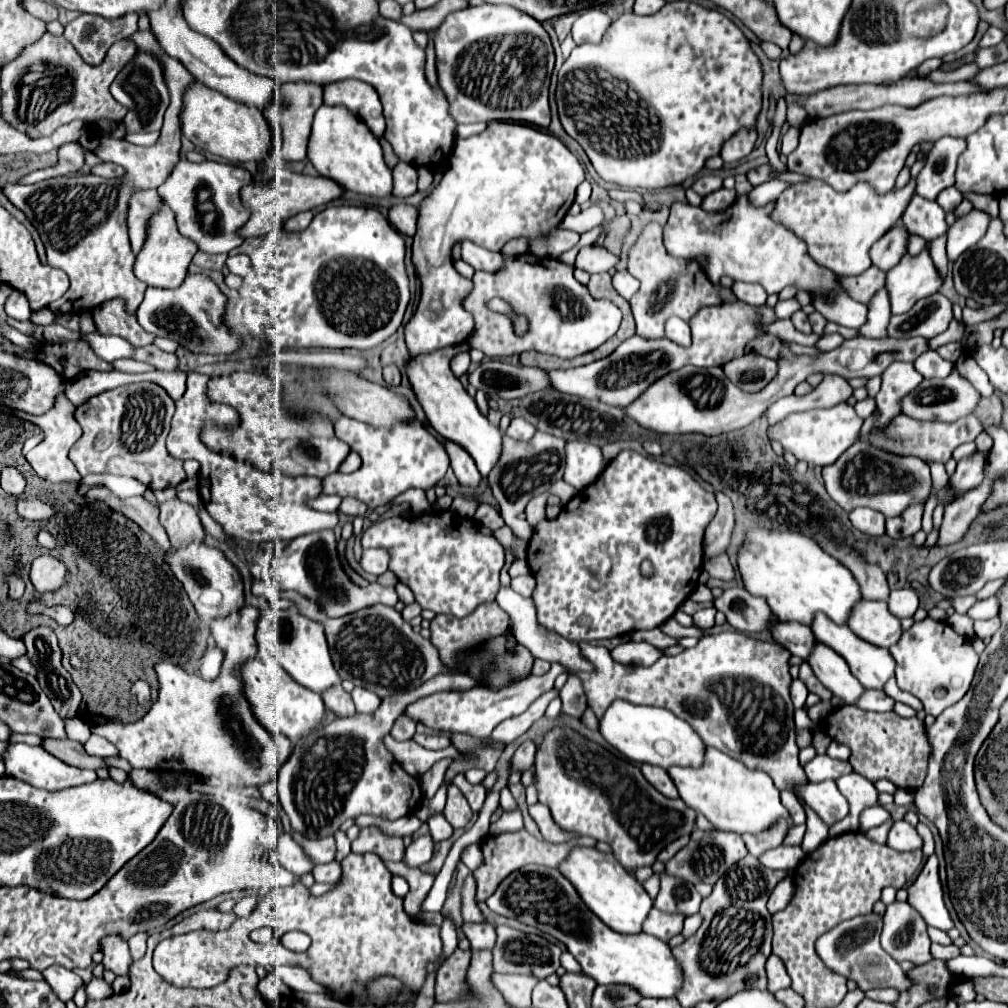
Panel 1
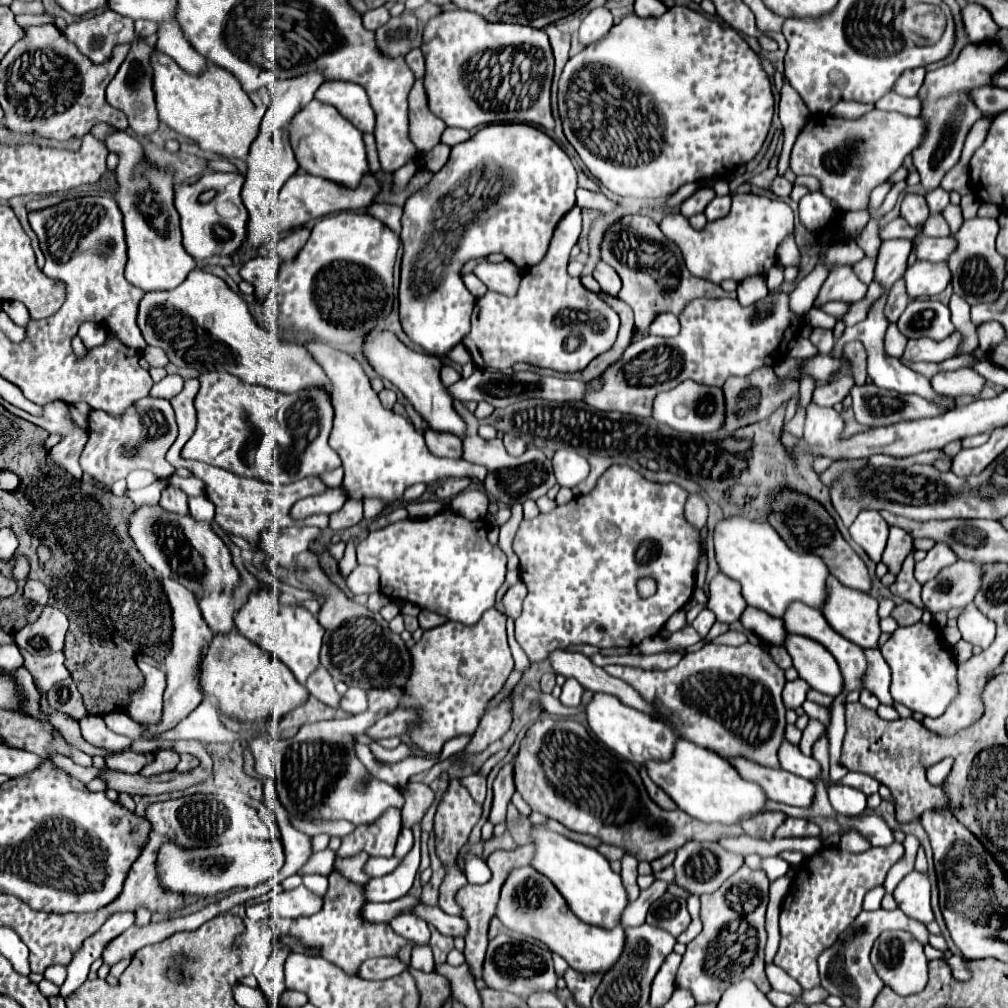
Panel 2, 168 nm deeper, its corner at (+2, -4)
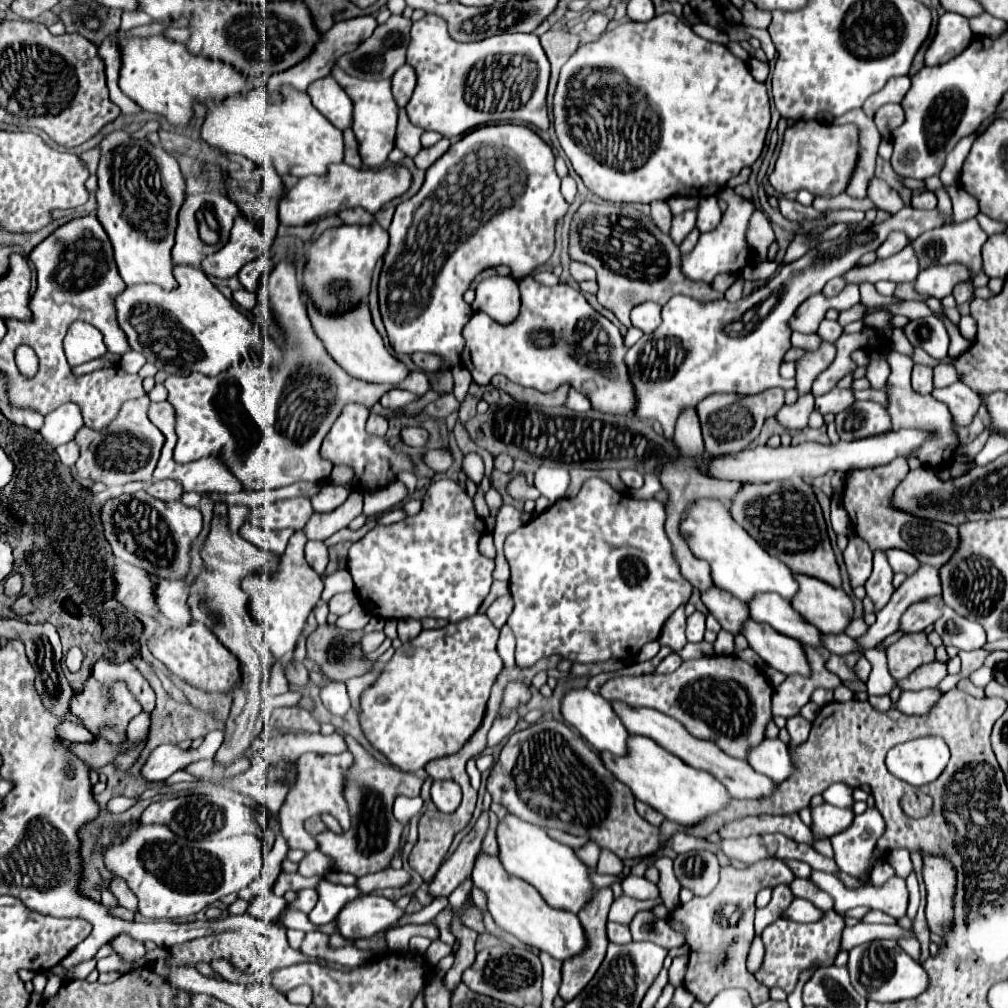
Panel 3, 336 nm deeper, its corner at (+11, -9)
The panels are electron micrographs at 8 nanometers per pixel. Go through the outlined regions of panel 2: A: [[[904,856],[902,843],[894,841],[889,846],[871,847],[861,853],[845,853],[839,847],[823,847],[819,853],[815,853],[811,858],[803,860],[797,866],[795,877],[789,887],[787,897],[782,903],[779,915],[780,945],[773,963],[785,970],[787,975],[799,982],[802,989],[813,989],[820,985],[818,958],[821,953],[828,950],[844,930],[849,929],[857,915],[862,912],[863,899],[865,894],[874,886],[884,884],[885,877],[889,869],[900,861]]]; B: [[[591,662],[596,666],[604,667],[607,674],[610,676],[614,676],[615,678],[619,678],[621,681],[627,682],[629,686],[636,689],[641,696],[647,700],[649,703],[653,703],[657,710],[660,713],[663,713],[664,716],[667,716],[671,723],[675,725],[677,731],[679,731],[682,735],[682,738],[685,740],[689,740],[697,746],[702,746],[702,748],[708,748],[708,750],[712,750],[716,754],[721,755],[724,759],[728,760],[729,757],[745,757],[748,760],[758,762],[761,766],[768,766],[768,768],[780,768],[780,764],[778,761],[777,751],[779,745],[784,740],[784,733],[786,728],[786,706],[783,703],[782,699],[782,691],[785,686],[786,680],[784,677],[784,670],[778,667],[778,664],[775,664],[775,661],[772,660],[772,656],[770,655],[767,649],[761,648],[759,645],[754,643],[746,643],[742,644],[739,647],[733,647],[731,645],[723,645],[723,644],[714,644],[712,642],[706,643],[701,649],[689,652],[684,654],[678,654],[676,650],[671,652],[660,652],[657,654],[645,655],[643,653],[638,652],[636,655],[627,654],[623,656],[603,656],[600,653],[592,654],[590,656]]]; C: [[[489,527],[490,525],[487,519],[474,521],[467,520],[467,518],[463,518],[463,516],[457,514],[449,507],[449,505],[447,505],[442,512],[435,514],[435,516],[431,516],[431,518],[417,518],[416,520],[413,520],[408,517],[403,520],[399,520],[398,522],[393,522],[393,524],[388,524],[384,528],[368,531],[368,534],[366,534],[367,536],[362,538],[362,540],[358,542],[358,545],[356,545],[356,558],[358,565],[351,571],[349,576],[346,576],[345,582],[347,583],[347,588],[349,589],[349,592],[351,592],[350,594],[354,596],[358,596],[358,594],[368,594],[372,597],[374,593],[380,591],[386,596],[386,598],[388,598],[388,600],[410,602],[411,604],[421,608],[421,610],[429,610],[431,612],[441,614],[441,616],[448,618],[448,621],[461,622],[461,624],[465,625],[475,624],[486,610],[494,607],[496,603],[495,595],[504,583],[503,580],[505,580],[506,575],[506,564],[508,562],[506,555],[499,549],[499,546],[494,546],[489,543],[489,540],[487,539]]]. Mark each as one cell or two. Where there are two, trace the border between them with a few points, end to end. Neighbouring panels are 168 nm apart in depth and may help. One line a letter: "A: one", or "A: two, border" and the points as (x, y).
A: one
B: two, border (683, 656), (675, 665), (663, 670), (644, 669), (623, 664), (603, 666)
C: two, border (358, 565), (369, 565), (376, 570), (380, 590)

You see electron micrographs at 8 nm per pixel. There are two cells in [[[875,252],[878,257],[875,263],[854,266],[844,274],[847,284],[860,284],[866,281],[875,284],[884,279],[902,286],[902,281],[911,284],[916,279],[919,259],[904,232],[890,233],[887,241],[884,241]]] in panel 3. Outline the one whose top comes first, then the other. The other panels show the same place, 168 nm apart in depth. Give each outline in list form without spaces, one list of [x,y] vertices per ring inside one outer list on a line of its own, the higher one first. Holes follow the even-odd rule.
[[[894,231],[890,233],[887,241],[884,241],[881,247],[875,251],[877,260],[888,259],[892,255],[897,255],[908,244],[911,244],[911,241],[908,240],[908,236],[904,232]]]
[[[908,244],[897,255],[876,260],[868,266],[854,266],[843,277],[847,284],[860,284],[866,281],[875,284],[884,279],[902,286],[902,281],[908,281],[908,284],[911,284],[916,279],[918,269],[919,259],[916,251],[913,250],[912,244]]]

